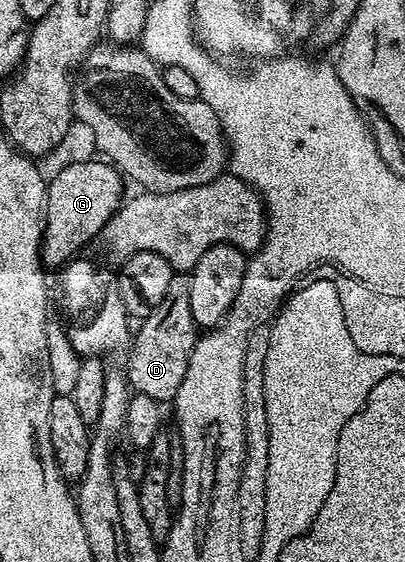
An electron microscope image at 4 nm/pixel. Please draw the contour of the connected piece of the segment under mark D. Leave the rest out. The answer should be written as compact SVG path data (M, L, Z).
M175 273L172 284L168 284L168 292L164 292L164 300L156 304L149 316L141 319L139 326L142 327L139 330L137 327L128 350L130 359L126 362L124 377L133 393L152 396L152 400L160 404L173 403L184 381L184 372L188 372L188 360L196 341L189 273Z

